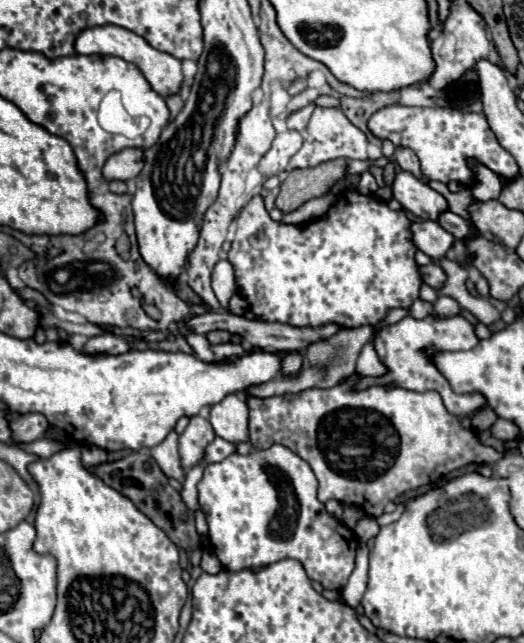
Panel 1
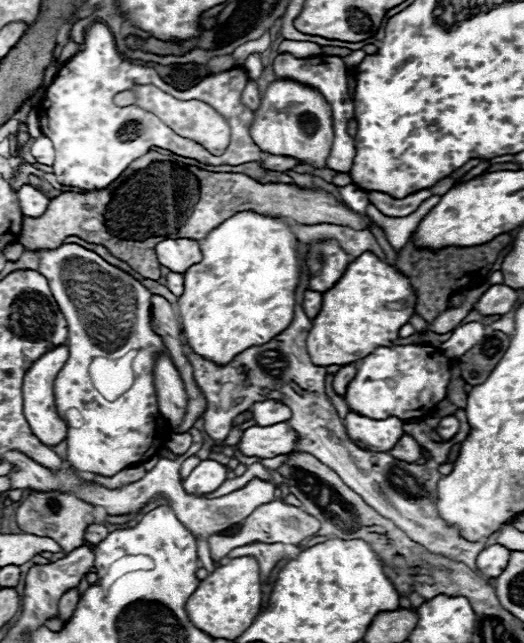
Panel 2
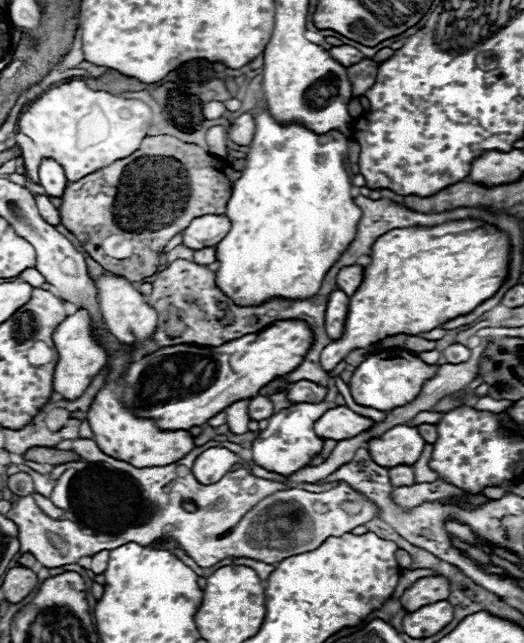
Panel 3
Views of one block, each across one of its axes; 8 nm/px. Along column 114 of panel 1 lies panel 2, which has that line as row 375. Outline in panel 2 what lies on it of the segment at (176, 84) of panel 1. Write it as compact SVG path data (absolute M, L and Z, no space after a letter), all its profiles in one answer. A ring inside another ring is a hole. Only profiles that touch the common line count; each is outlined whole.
M60 344L56 348L52 348L50 352L46 352L42 358L38 358L32 368L26 372L24 376L24 384L22 384L22 398L24 398L24 416L32 428L32 432L48 446L56 446L66 438L68 426L66 422L58 416L56 404L54 404L54 378L56 374L62 370L62 366L68 360L68 346Z

